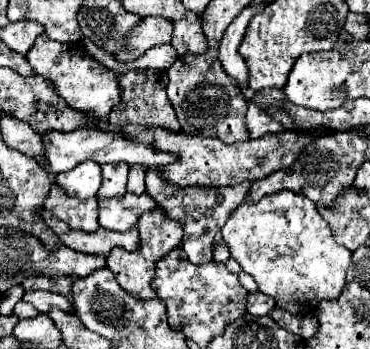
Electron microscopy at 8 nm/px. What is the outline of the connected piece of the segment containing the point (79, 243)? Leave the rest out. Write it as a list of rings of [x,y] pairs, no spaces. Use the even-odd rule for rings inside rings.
[[[43,210],[41,216],[45,218],[47,226],[53,228],[53,232],[59,236],[59,240],[75,252],[107,258],[113,248],[125,248],[127,252],[135,252],[137,248],[141,248],[141,238],[139,238],[137,226],[133,226],[125,232],[113,232],[113,230],[105,230],[105,228],[99,228],[95,232],[77,232],[77,230],[71,230],[65,222],[55,220],[51,216],[51,212],[47,212],[47,210]]]

